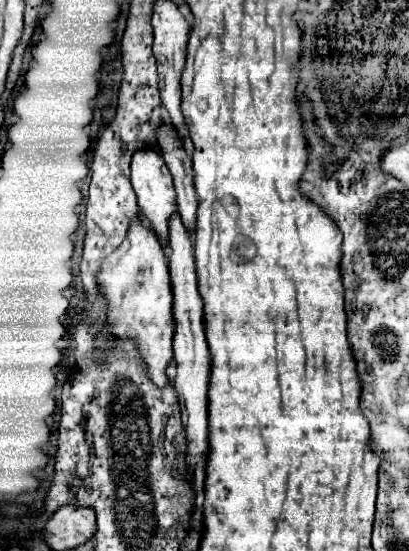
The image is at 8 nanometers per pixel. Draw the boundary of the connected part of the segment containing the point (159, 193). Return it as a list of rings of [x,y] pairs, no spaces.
[[[149,146],[149,148],[137,150],[133,154],[131,182],[133,182],[133,190],[137,194],[137,202],[139,202],[143,216],[151,222],[153,230],[159,236],[167,238],[167,222],[169,222],[171,214],[177,212],[177,202],[175,202],[175,190],[173,190],[171,174],[169,174],[169,170],[167,170],[167,166],[165,166],[165,162],[157,150],[151,150],[151,146]]]

